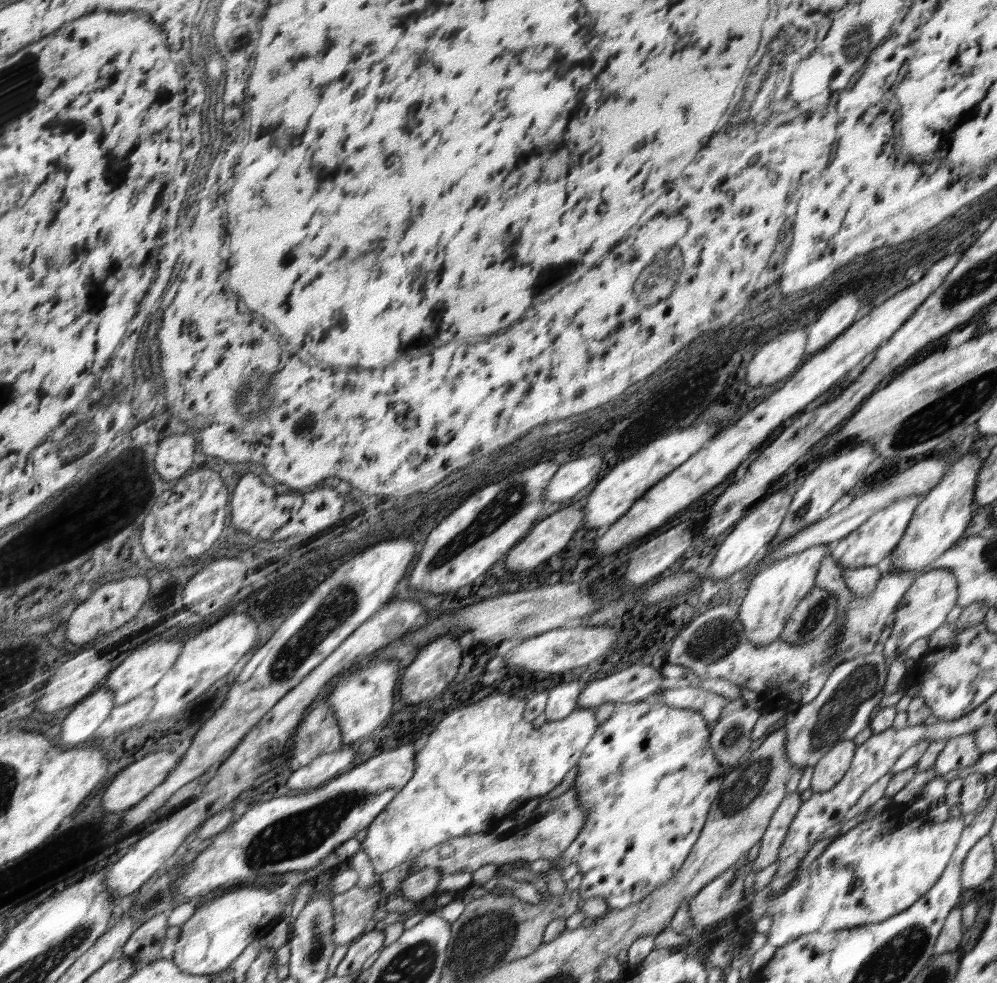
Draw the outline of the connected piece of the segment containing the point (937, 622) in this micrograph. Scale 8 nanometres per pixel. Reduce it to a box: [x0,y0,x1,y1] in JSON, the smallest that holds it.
[881,569,958,665]

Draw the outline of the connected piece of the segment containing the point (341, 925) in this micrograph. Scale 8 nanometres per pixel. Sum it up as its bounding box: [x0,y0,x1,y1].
[331,877,380,945]

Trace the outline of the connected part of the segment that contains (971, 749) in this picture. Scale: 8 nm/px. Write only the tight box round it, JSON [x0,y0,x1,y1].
[933,731,981,777]

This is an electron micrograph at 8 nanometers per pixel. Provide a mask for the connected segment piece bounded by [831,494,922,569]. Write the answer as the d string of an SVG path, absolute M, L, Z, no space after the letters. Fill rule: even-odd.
M921 494L905 496L882 510L873 514L861 524L856 531L850 532L846 537L842 537L834 544L831 552L833 558L842 569L854 569L868 566L880 565L880 560L884 560L892 550L904 538L904 530L909 528L909 522L913 518L914 510L922 500Z

